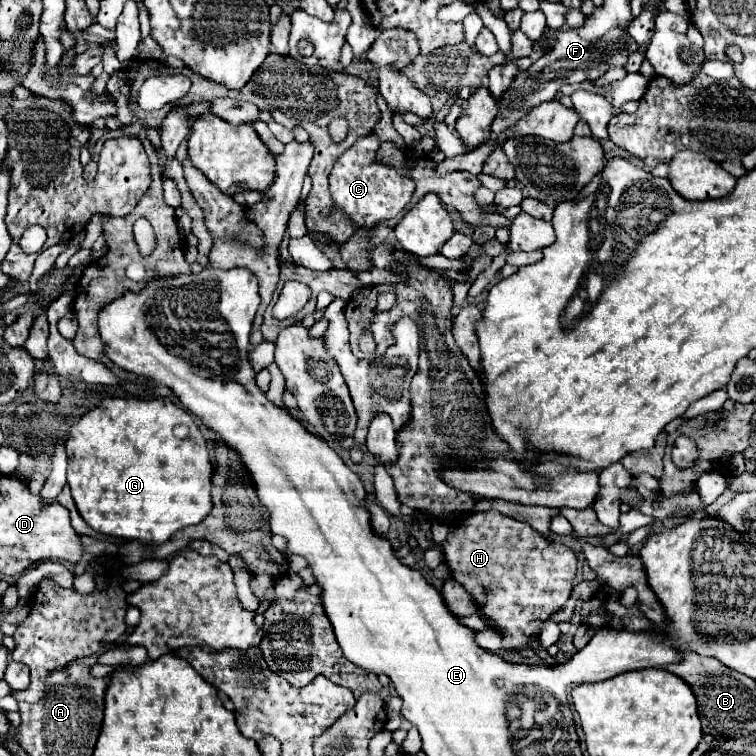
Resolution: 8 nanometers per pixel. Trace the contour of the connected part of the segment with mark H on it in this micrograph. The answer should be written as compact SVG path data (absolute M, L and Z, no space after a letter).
M498 510L468 514L468 518L452 526L442 548L452 576L472 594L472 598L480 606L480 612L486 618L494 620L494 628L498 628L504 634L504 648L508 650L524 648L528 638L540 632L540 628L534 622L548 620L552 612L566 604L578 570L578 558L572 548L544 538L534 528L510 516L504 516Z

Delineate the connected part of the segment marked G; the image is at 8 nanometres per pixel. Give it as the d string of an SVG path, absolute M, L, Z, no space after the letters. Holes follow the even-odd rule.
M105 398L104 402L86 412L74 426L70 432L70 438L66 440L66 452L68 452L68 484L72 490L72 498L76 500L78 512L80 516L86 520L86 524L90 528L94 528L100 534L108 534L108 536L116 536L116 538L126 538L126 540L140 540L144 544L164 544L166 540L170 540L178 530L186 528L186 526L194 526L200 524L212 510L212 462L210 462L210 452L206 446L206 440L202 436L202 432L198 430L198 426L194 424L192 416L182 410L180 406L176 406L170 398ZM190 424L190 432L186 438L178 440L172 432L174 426L188 426Z

